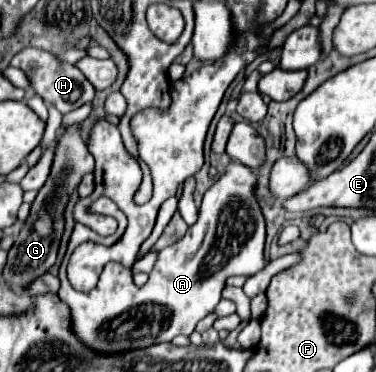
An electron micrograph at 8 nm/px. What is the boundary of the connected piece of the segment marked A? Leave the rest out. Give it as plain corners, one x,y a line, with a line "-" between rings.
232,162
226,172
212,184
204,194
200,216
188,232
174,244
160,250
158,260
150,272
148,282
142,288
136,288
132,282
130,268
120,264
106,266
96,288
90,292
78,292
68,282
68,260
74,248
86,240
100,244
114,244
120,234
126,230
126,216
118,210
116,204
108,198
98,198
92,204
92,212
108,214
118,220
118,230
112,236
100,236
84,224
76,224
64,262
60,264
60,300
70,306
72,314
72,332
74,336
98,354
114,356
130,352
136,348
148,348
152,344
170,342
174,336
190,336
194,326
214,312
220,302
220,292
224,280
234,274
256,274
264,268
264,238
266,226
260,206
254,198
256,176
252,170
240,162

